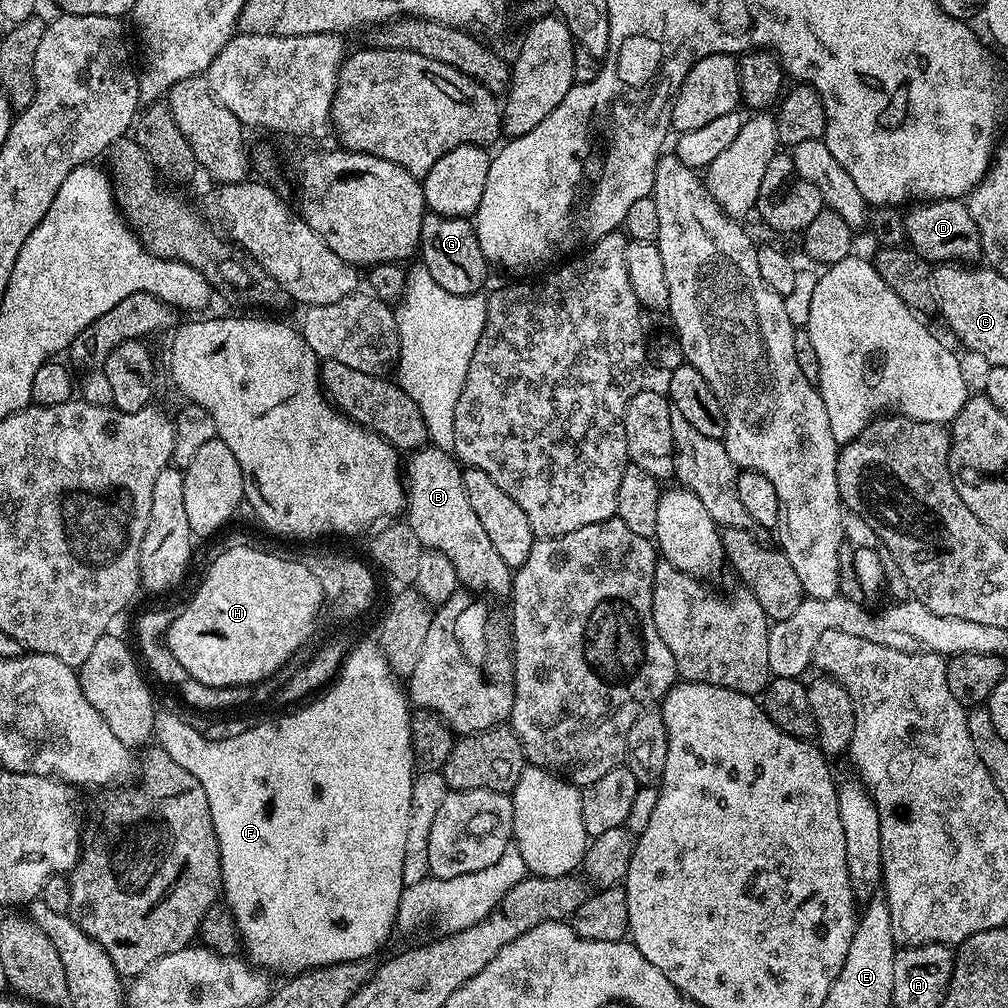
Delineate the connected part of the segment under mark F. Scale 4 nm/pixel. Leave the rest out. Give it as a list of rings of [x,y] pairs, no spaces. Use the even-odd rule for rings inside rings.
[[[369,642],[369,644],[360,644],[357,648],[355,645],[355,647],[349,651],[344,659],[343,667],[340,669],[336,678],[332,680],[330,687],[323,694],[317,695],[311,702],[297,707],[297,712],[292,712],[289,716],[280,716],[277,720],[265,719],[254,729],[247,730],[246,734],[239,735],[238,738],[231,738],[222,742],[208,741],[199,727],[196,729],[194,725],[187,724],[182,717],[175,716],[172,712],[164,712],[164,710],[157,711],[156,731],[154,733],[155,743],[162,750],[166,750],[166,754],[170,754],[170,758],[174,758],[174,762],[178,762],[178,766],[182,766],[182,770],[190,770],[190,774],[194,774],[194,778],[198,778],[198,782],[202,782],[202,790],[206,790],[206,802],[210,802],[210,814],[214,818],[214,834],[218,838],[218,850],[220,851],[220,865],[222,866],[222,900],[223,903],[227,904],[228,909],[232,911],[232,917],[236,920],[236,925],[240,931],[243,951],[245,953],[248,951],[248,953],[246,953],[247,959],[255,964],[257,968],[263,968],[272,974],[275,974],[275,972],[299,974],[301,972],[309,972],[312,968],[325,968],[331,964],[349,964],[351,960],[366,960],[375,957],[375,952],[387,942],[388,935],[390,935],[391,932],[394,932],[394,929],[396,928],[398,902],[402,898],[402,894],[406,887],[404,879],[402,878],[402,858],[406,854],[406,826],[410,822],[412,778],[414,769],[417,767],[416,755],[412,753],[412,712],[410,711],[410,701],[406,695],[405,689],[401,687],[401,685],[399,688],[396,684],[399,684],[398,678],[392,673],[392,668],[386,662],[384,655],[380,653],[379,647],[377,647],[375,643]]]

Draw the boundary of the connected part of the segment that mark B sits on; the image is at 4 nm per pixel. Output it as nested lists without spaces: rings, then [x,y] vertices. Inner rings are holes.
[[[425,446],[413,451],[412,456],[406,460],[406,522],[418,534],[418,542],[425,549],[441,552],[454,562],[454,570],[458,572],[461,585],[468,590],[480,590],[485,588],[496,596],[507,597],[512,590],[513,569],[502,562],[498,555],[498,549],[490,542],[478,514],[470,506],[470,498],[466,494],[466,482],[464,481],[464,468],[452,452],[443,452],[435,446]]]

